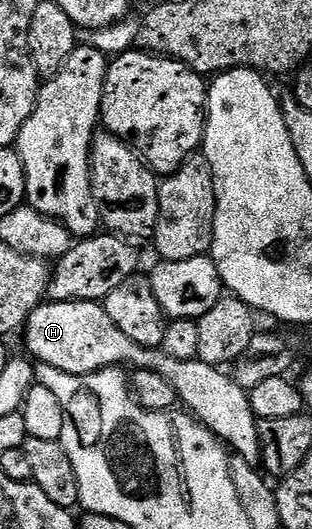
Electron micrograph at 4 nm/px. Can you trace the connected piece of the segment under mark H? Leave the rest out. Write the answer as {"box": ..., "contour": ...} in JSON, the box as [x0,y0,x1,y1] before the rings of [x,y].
{"box":[23,300,261,462],"contour":[[[96,300],[91,302],[42,302],[29,316],[23,329],[23,335],[25,335],[25,348],[30,352],[28,355],[37,364],[46,364],[55,370],[63,370],[67,374],[86,376],[104,368],[120,365],[122,363],[120,360],[126,360],[127,363],[134,364],[132,366],[134,369],[145,369],[167,378],[167,382],[171,382],[175,390],[180,407],[190,413],[194,420],[199,421],[208,432],[212,432],[230,453],[242,456],[244,460],[250,462],[260,461],[261,443],[257,434],[259,421],[251,410],[248,391],[241,389],[233,380],[232,375],[218,365],[208,364],[199,359],[176,360],[166,352],[156,348],[144,348],[131,342],[131,338],[127,338],[127,334],[123,334],[123,330],[119,330],[119,326],[111,322],[104,303]]]}

